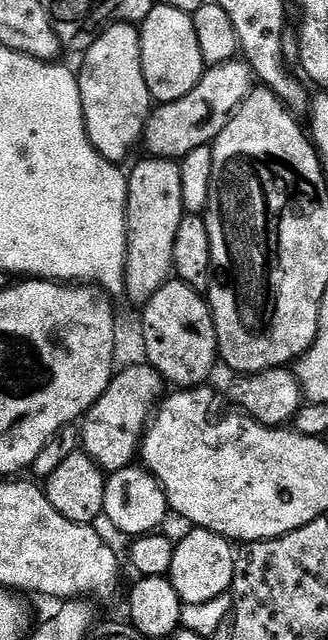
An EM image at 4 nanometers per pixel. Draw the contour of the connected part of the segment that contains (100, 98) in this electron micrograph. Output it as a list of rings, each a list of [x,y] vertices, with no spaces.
[[[128,22],[106,27],[81,58],[82,67],[77,67],[76,73],[86,134],[100,156],[115,164],[125,163],[125,158],[143,141],[152,109],[148,84],[144,84],[139,27]]]

